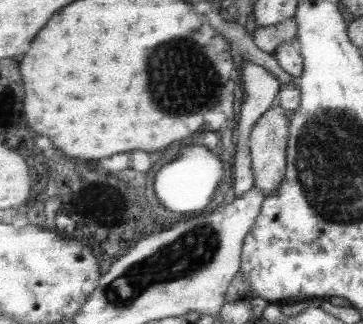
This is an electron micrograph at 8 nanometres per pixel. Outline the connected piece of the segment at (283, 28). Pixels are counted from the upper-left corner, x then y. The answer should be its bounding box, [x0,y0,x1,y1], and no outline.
[253,18,300,54]

